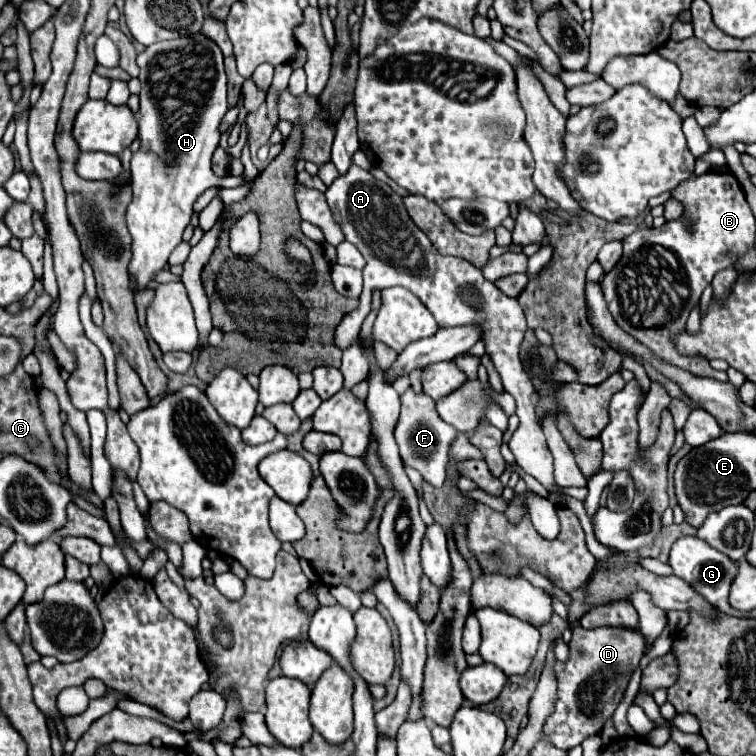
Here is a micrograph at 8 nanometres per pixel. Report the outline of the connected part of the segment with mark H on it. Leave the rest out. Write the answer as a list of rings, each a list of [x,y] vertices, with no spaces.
[[[204,34],[164,40],[138,54],[138,68],[142,82],[138,138],[142,146],[130,162],[132,202],[126,208],[126,226],[132,236],[128,274],[136,282],[136,292],[142,292],[164,270],[168,256],[182,242],[196,198],[216,184],[235,188],[243,175],[222,180],[210,168],[220,138],[220,122],[228,112],[227,76],[220,48]]]

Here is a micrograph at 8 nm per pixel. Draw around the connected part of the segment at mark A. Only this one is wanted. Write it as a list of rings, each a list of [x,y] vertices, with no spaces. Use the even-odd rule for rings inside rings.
[[[350,166],[348,174],[338,176],[326,190],[326,200],[332,210],[334,220],[342,228],[348,242],[352,242],[364,256],[364,290],[360,294],[360,304],[356,310],[346,314],[334,330],[334,342],[340,350],[346,350],[352,340],[358,336],[364,318],[370,312],[370,294],[374,288],[382,290],[386,286],[404,286],[412,294],[416,294],[422,304],[430,310],[434,320],[440,326],[458,326],[468,322],[482,322],[486,340],[486,352],[490,354],[502,384],[508,394],[516,400],[516,414],[520,418],[518,430],[512,434],[508,446],[516,458],[516,464],[522,466],[524,472],[534,476],[544,484],[548,492],[556,492],[556,484],[552,478],[552,458],[550,448],[546,446],[546,438],[536,418],[536,402],[540,402],[540,394],[530,382],[524,366],[518,358],[518,350],[526,332],[526,316],[516,298],[502,294],[494,284],[486,282],[480,268],[470,264],[468,260],[442,256],[434,250],[434,244],[426,234],[410,220],[406,208],[400,212],[400,196],[388,186],[378,182],[368,170]]]

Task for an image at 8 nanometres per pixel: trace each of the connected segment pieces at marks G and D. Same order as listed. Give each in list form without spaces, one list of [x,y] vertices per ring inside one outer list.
[[[682,536],[674,542],[668,564],[674,572],[674,576],[678,576],[686,584],[690,584],[714,608],[718,608],[726,614],[732,614],[732,616],[738,614],[738,610],[734,610],[728,602],[728,592],[730,592],[730,586],[734,582],[734,574],[738,574],[738,562],[734,562],[732,558],[726,558],[722,552],[714,550],[708,542],[702,542],[696,536]]]
[[[574,628],[568,662],[556,662],[558,702],[544,724],[544,736],[562,750],[570,750],[586,736],[598,734],[604,722],[614,714],[628,680],[644,652],[644,638],[638,628]]]

